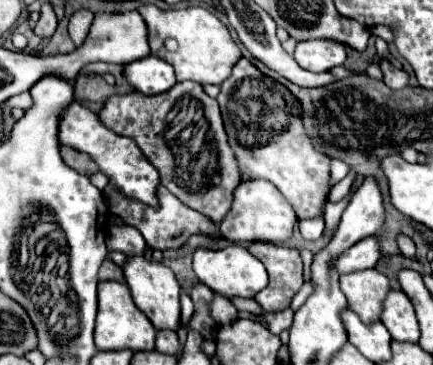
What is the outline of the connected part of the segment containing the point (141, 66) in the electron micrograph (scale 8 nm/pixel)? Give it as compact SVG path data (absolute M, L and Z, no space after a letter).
M153 55L129 63L125 67L125 77L135 91L141 91L145 95L165 93L177 83L173 67Z

